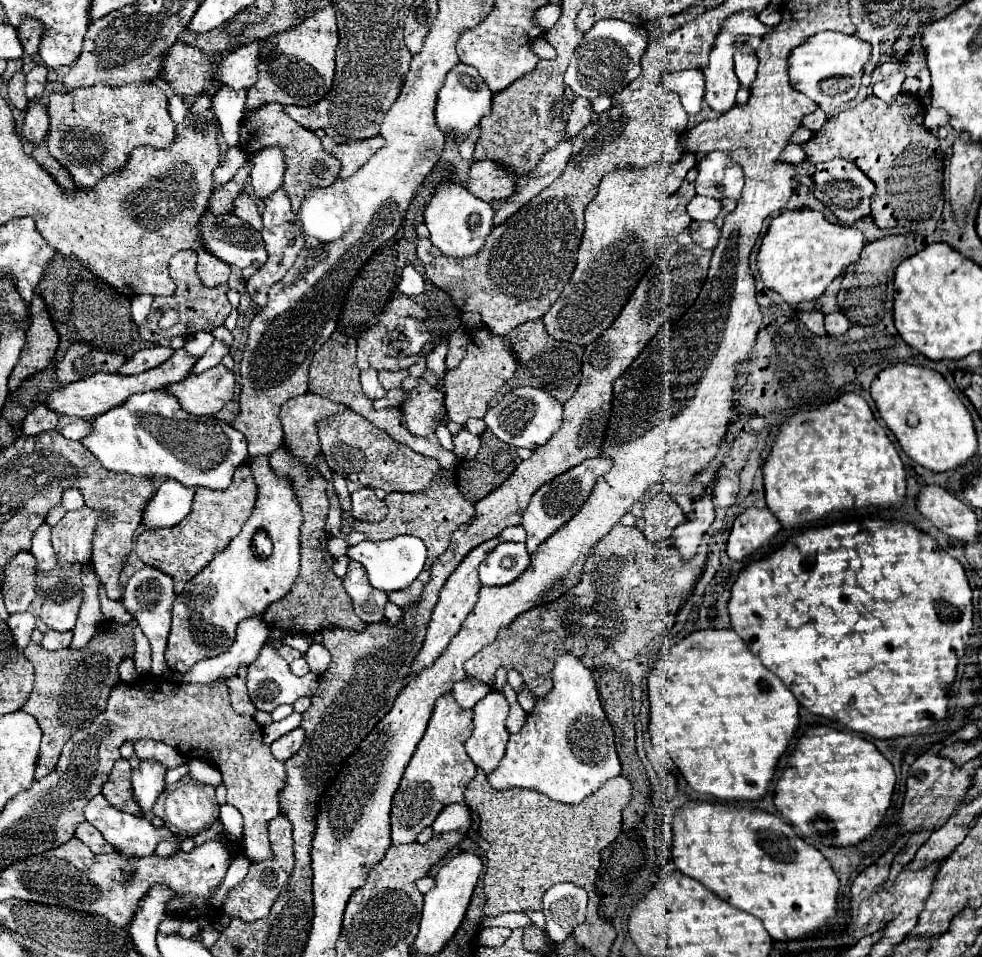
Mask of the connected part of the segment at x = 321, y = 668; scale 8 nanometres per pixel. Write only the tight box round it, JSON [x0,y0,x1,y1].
[304,642,330,676]

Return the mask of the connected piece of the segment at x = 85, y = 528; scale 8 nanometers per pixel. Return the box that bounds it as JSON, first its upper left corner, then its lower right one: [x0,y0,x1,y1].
[52,506,102,566]

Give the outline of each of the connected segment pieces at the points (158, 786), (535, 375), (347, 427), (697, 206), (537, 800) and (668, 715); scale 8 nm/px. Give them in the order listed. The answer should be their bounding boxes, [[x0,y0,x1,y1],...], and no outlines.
[[132,760,166,812],[496,320,584,404],[318,408,440,492],[688,196,722,222],[466,768,630,916],[648,630,800,802]]

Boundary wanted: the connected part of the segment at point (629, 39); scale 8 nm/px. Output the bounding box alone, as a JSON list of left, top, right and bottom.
[564,20,648,98]

